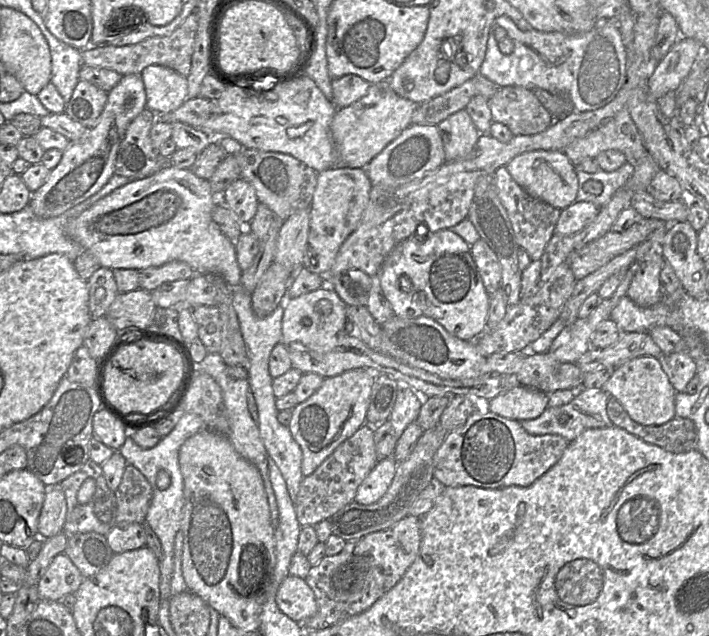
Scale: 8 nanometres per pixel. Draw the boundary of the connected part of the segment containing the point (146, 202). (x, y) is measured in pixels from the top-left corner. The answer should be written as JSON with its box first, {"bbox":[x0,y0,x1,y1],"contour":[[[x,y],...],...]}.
{"bbox":[65,166,242,288],"contour":[[[174,166],[165,167],[158,172],[139,180],[121,186],[105,197],[98,200],[91,207],[84,210],[79,216],[70,219],[65,224],[65,234],[79,243],[82,248],[92,254],[101,267],[110,269],[135,269],[141,270],[148,267],[158,267],[171,261],[182,261],[187,263],[194,270],[195,274],[220,275],[231,288],[240,287],[242,271],[237,263],[235,244],[215,224],[212,219],[212,210],[216,204],[221,203],[222,194],[215,194],[212,191],[208,179],[196,176],[188,168],[177,168]]]}

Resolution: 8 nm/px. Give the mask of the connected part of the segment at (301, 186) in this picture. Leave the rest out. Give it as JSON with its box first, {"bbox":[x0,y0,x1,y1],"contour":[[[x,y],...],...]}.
{"bbox":[237,148,318,221],"contour":[[[245,148],[237,154],[237,161],[241,169],[240,178],[254,187],[259,203],[268,206],[282,221],[298,210],[310,207],[318,173],[300,160],[280,152]]]}

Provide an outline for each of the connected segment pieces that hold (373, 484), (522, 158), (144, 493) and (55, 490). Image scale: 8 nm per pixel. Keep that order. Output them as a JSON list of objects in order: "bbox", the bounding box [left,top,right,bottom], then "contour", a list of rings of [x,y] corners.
[{"bbox":[354,456,396,505],"contour":[[[392,456],[379,460],[357,488],[354,501],[363,505],[378,501],[391,484],[396,465]]]},{"bbox":[506,150,579,210],"contour":[[[534,150],[513,158],[506,166],[512,178],[533,198],[563,210],[575,202],[579,182],[577,167],[563,151]]]},{"bbox":[115,465,153,524],"contour":[[[126,465],[115,496],[117,523],[142,524],[145,521],[153,497],[153,489],[145,476],[135,466]]]},{"bbox":[38,485,67,539],"contour":[[[60,485],[48,487],[38,519],[38,536],[47,539],[63,531],[67,503]]]}]

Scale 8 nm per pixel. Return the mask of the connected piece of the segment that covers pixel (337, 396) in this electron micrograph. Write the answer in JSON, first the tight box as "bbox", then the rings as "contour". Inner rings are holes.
{"bbox":[289,368,375,477],"contour":[[[366,368],[352,369],[324,378],[313,395],[291,410],[289,429],[302,450],[301,471],[304,477],[311,475],[341,443],[366,423],[374,381],[375,373]]]}

